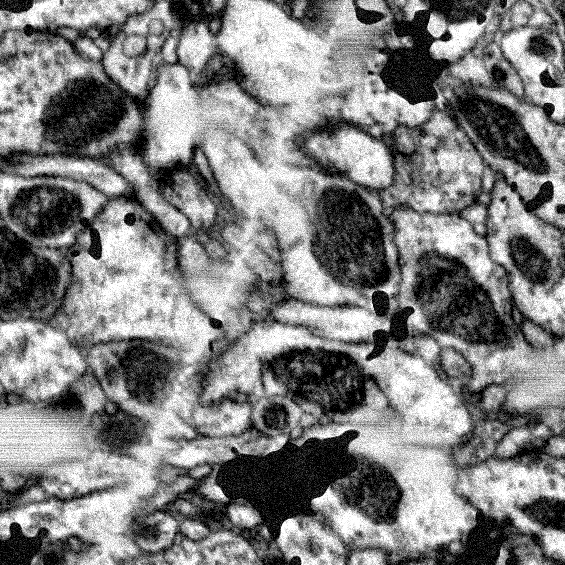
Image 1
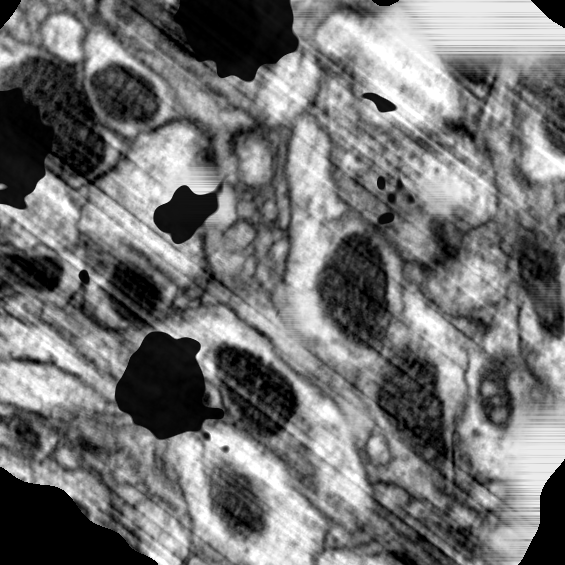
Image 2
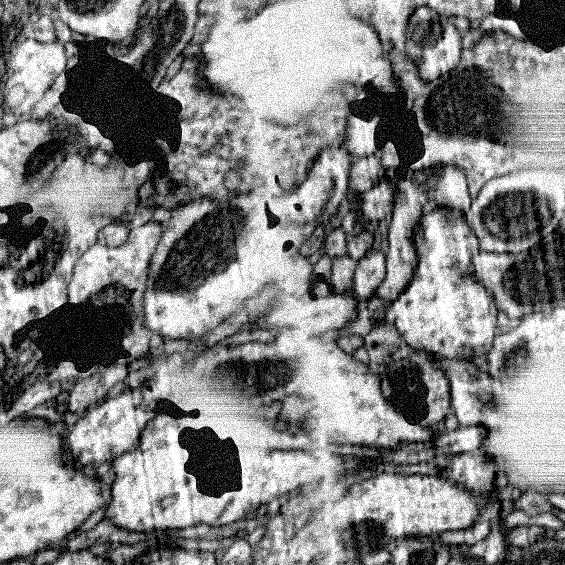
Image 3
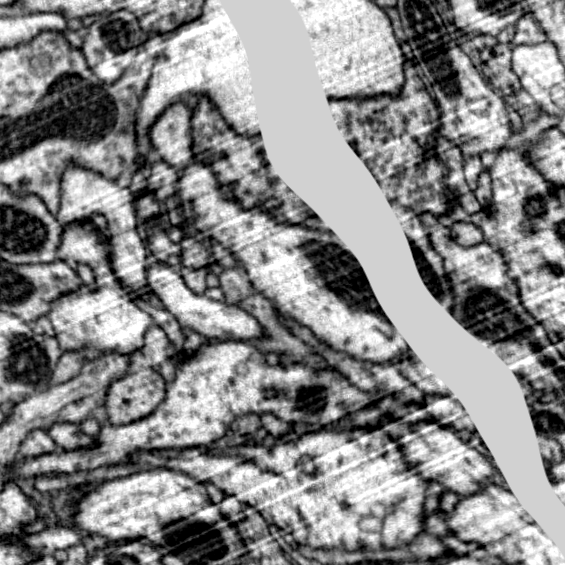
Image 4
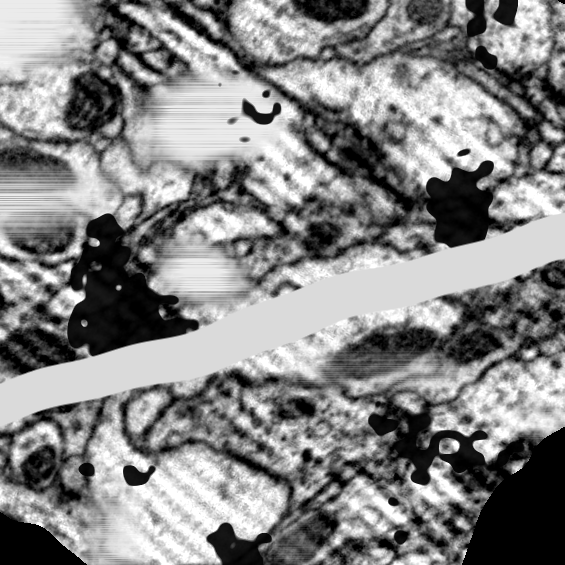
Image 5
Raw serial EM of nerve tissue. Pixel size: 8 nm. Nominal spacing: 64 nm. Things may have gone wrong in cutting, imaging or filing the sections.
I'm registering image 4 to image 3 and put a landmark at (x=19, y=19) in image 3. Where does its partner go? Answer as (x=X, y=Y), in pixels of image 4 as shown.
(x=555, y=21)

